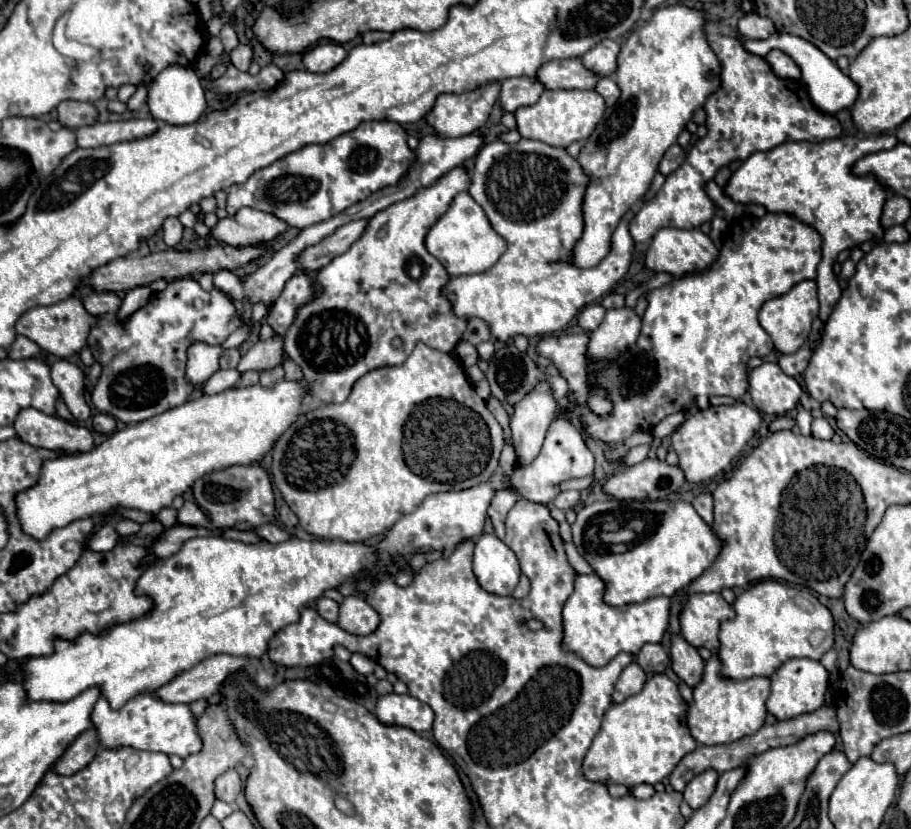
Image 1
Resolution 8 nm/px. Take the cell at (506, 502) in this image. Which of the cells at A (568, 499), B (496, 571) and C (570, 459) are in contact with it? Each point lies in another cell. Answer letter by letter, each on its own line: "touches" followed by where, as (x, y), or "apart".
A: apart
B: touches (496, 535)
C: touches (515, 492)

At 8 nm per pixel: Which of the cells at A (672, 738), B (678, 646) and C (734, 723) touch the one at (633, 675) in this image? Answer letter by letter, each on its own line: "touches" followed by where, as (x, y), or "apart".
A: touches (632, 694)
B: apart
C: apart

